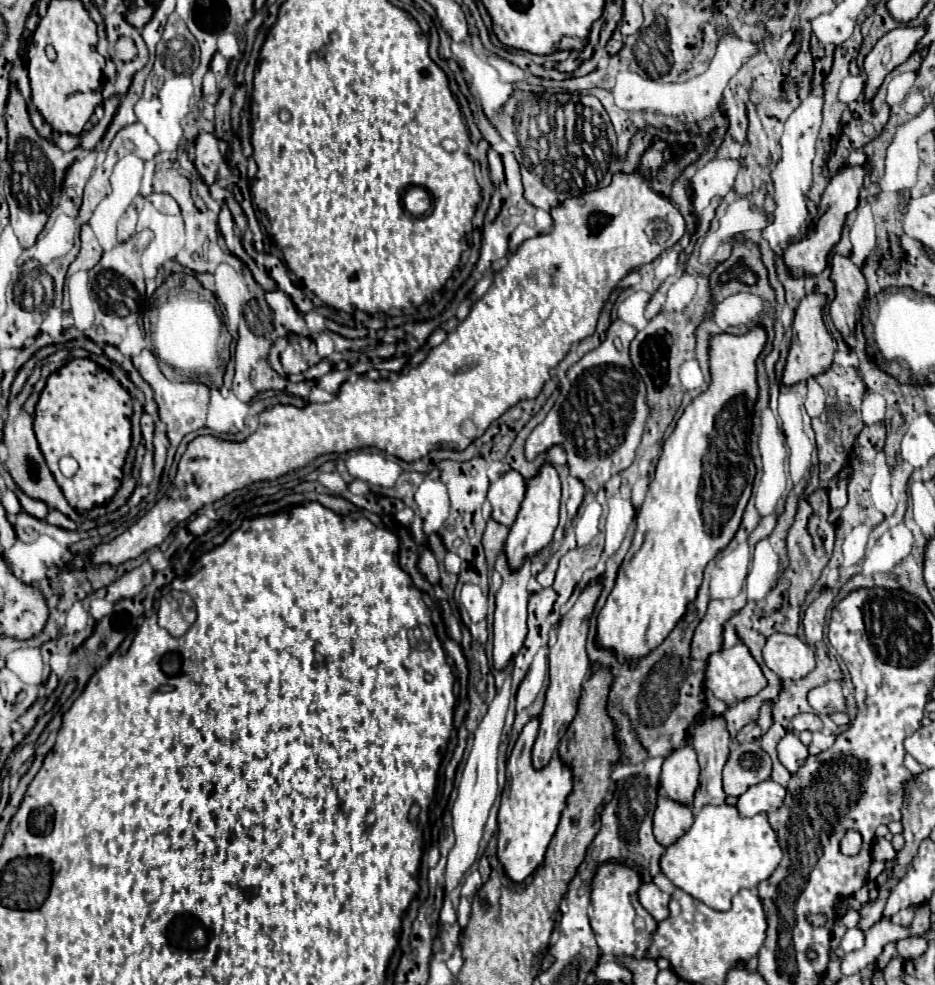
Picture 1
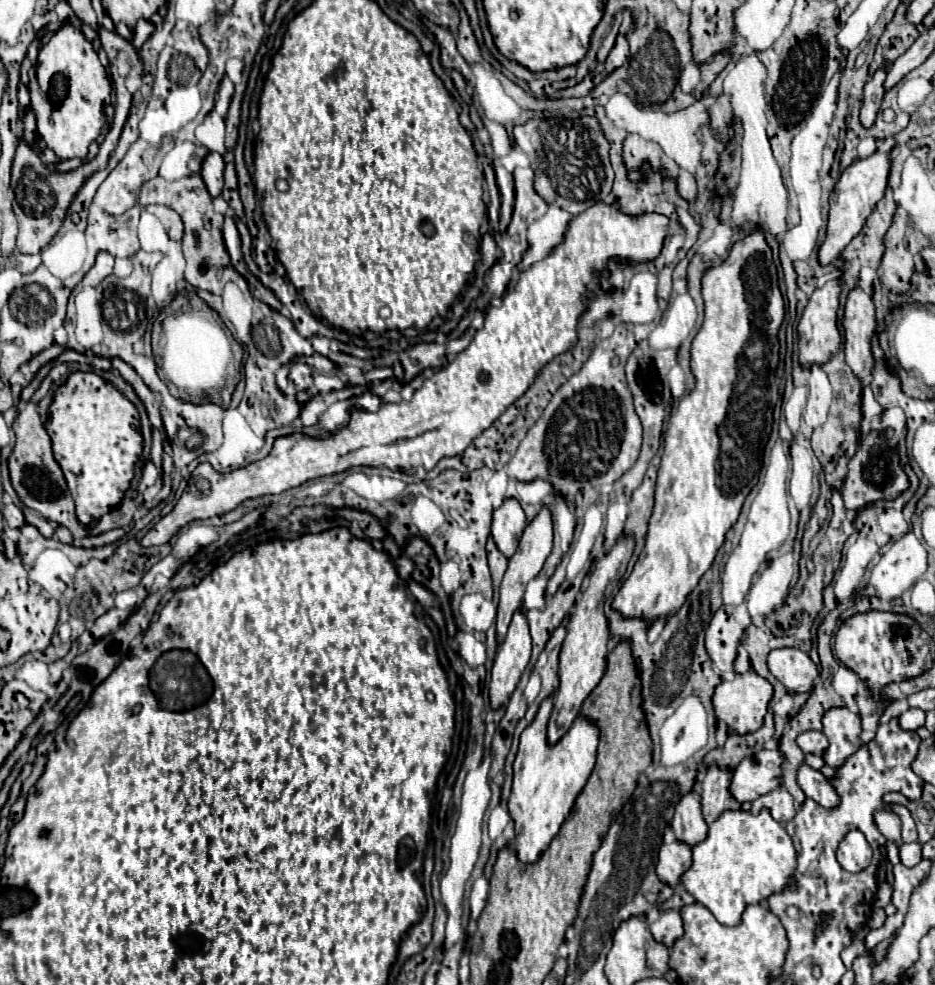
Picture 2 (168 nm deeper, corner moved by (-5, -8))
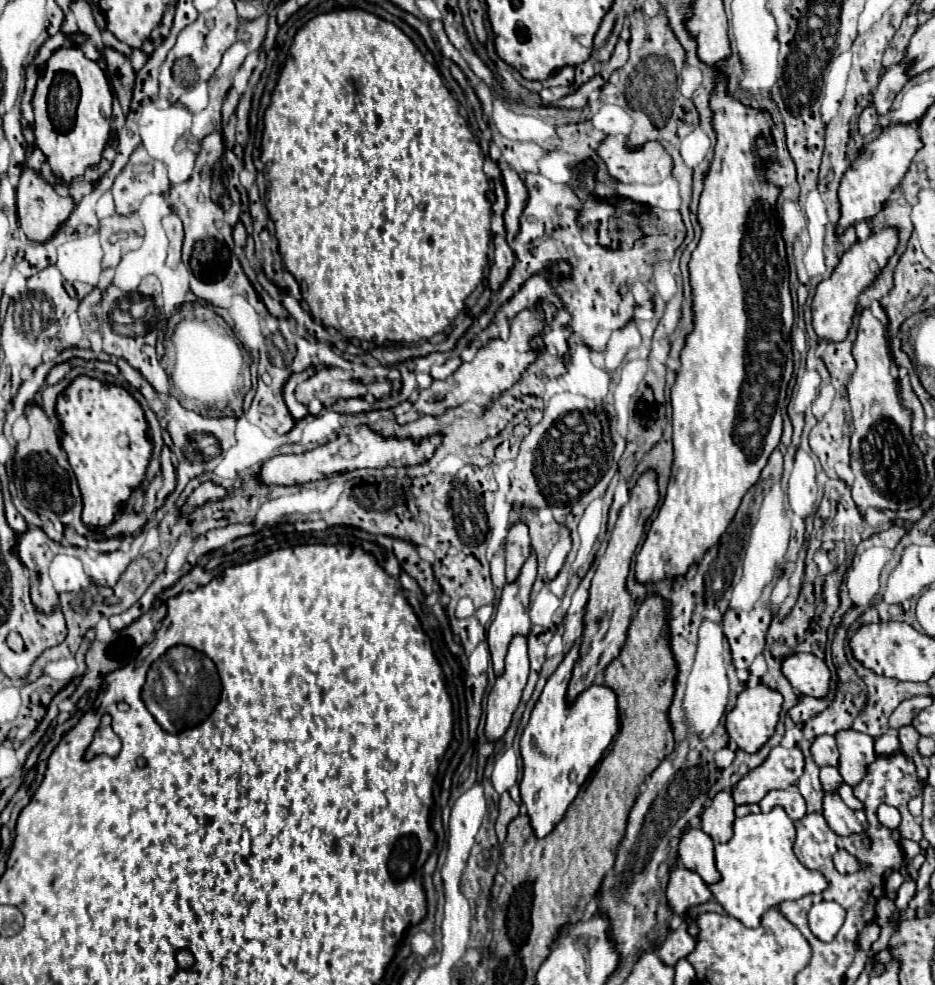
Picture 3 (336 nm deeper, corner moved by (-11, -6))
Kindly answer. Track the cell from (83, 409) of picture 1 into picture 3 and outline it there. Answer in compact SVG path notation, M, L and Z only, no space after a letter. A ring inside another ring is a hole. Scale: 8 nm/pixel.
M79 376L57 400L57 416L61 420L61 446L69 456L69 464L77 476L77 484L83 496L83 524L91 528L109 526L121 512L121 506L131 496L147 472L153 444L147 436L147 420L139 402L121 386L107 386L95 378Z

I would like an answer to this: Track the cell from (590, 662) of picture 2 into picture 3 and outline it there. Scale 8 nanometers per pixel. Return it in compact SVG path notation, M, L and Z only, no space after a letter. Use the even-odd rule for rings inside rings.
M645 470L637 484L629 490L629 502L621 508L619 518L615 522L615 530L609 538L607 550L599 560L599 566L595 570L591 590L589 590L589 602L587 602L587 614L585 614L585 628L581 636L581 650L579 650L579 660L573 668L573 678L569 684L569 700L575 700L579 692L589 688L595 678L603 674L607 664L619 654L619 650L625 644L627 638L627 628L631 624L631 614L635 610L635 600L631 592L627 592L627 576L629 576L629 566L635 554L635 548L643 536L643 528L647 518L651 516L655 504L659 500L659 488L657 488L657 472L655 470Z

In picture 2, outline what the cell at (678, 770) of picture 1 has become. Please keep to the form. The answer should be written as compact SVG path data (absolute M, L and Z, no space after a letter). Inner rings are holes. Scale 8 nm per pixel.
M691 790L689 794L685 794L685 798L681 798L681 802L677 802L671 824L675 830L675 838L691 846L705 838L707 822L701 814L701 796L697 790Z

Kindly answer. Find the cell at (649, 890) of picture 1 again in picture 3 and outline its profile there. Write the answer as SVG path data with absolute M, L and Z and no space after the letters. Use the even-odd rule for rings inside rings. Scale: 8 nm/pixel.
M681 924L677 930L669 932L667 940L665 940L663 946L657 950L657 956L663 960L663 964L675 966L677 960L687 958L693 950L695 950L695 940L687 934L685 926Z

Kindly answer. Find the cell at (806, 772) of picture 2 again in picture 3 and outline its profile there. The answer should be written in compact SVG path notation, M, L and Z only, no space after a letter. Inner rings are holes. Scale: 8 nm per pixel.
M827 794L823 800L823 816L829 828L839 836L863 834L867 830L867 818L863 812L851 810L843 804L839 794Z

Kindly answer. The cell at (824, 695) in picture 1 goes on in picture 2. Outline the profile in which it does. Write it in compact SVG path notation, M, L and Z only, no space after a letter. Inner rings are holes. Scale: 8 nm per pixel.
M847 706L827 710L823 714L823 734L829 738L829 746L823 760L831 768L839 768L847 756L851 756L859 746L861 716Z

